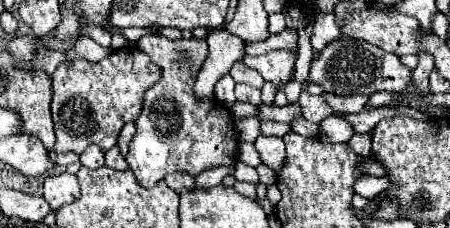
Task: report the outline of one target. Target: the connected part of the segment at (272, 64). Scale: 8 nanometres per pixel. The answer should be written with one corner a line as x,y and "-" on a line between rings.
276,49
268,51
260,57
244,57
242,63
256,69
266,81
274,83
276,89
280,89
284,83
292,81
294,77
294,61
296,53
288,49

